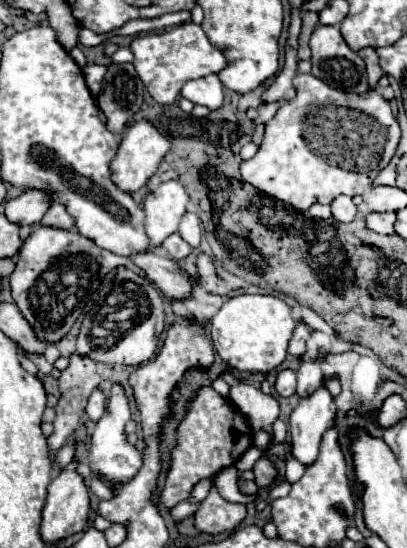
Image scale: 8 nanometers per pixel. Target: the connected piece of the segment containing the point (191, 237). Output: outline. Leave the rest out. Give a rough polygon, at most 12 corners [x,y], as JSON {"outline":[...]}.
{"outline":[[196,212],[182,216],[178,234],[198,248],[202,226]]}

